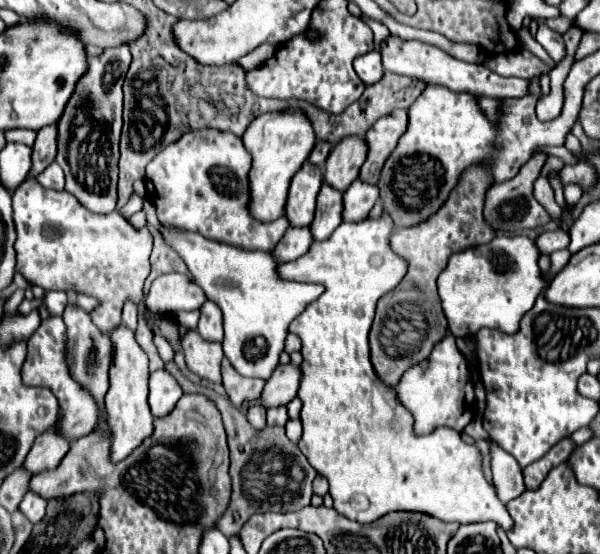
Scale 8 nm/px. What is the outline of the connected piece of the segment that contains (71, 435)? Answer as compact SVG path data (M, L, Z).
M62 318L42 320L40 328L28 338L28 354L22 366L22 380L26 386L46 386L54 392L60 402L60 432L68 436L68 442L76 442L80 436L86 436L94 430L98 422L98 408L88 390L84 390L68 372L64 362L64 322Z

